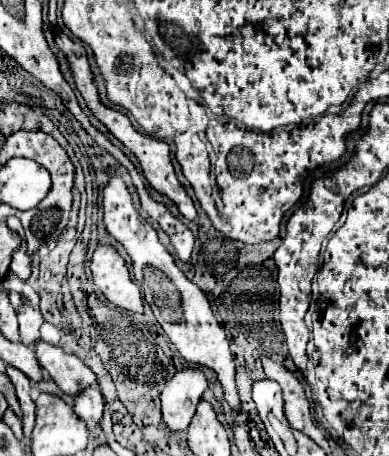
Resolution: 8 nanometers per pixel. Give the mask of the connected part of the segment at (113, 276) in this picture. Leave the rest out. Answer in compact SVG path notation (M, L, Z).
M99 245L91 259L93 283L101 289L109 303L127 309L143 311L143 299L137 283L131 281L125 259L111 245Z

